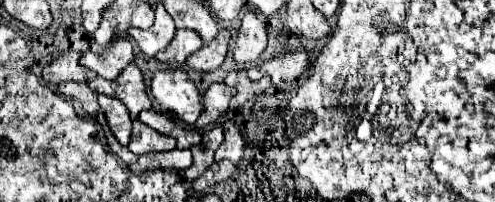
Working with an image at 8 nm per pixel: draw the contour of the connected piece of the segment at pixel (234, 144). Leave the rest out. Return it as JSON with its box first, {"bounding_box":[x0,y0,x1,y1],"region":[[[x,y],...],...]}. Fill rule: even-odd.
{"bounding_box":[215,119,243,165],"region":[[[229,119],[229,121],[223,123],[223,129],[225,129],[225,141],[223,141],[223,145],[217,149],[215,159],[217,159],[217,161],[229,159],[231,163],[239,165],[239,161],[241,161],[241,157],[243,157],[243,137],[241,137],[239,125]]]}

